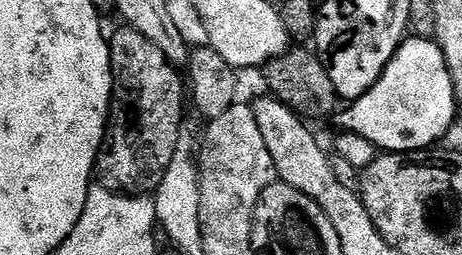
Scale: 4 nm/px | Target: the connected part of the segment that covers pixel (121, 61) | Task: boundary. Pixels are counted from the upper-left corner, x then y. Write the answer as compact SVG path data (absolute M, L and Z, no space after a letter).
M120 26L116 33L111 33L110 43L108 46L110 54L110 62L112 63L112 101L108 107L108 126L104 130L104 141L100 147L100 152L96 156L96 167L94 169L95 179L98 181L99 187L110 190L111 192L121 192L124 196L142 196L145 194L155 193L157 186L162 182L162 174L166 174L166 166L170 166L170 158L174 158L174 150L178 146L182 135L180 123L184 120L184 104L186 108L186 84L180 76L177 67L169 63L168 59L158 46L154 46L152 42L142 34L138 34L138 30L127 26Z

